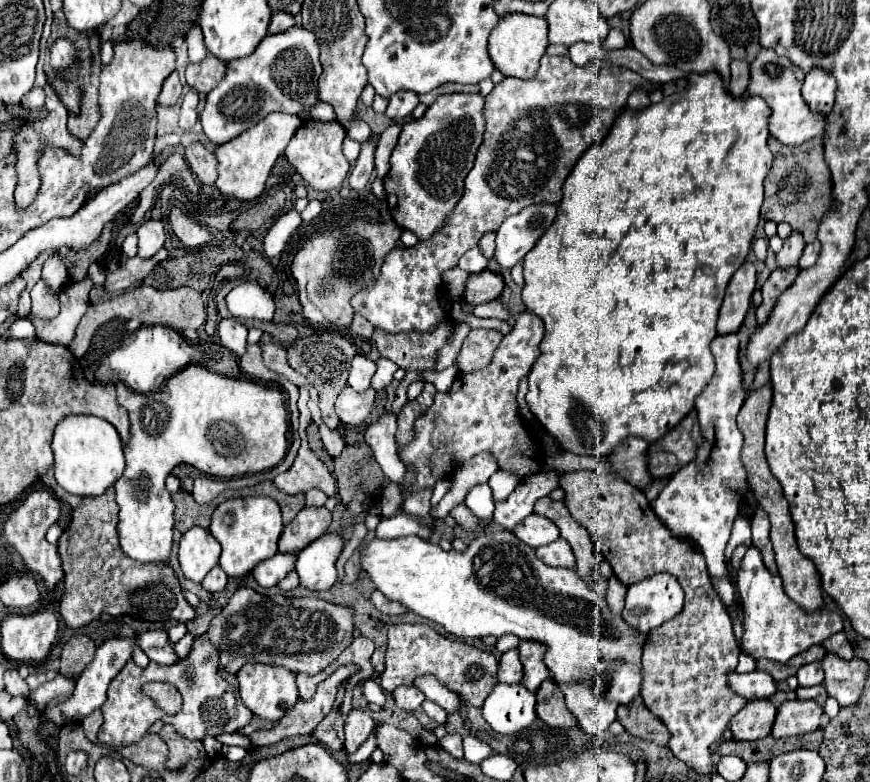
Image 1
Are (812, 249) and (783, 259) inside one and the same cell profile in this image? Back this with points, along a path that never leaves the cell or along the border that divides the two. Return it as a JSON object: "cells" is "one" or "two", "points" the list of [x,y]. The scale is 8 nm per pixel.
{"cells":"two","points":[[798,267],[800,257],[802,256],[804,247],[806,246],[806,242]]}

